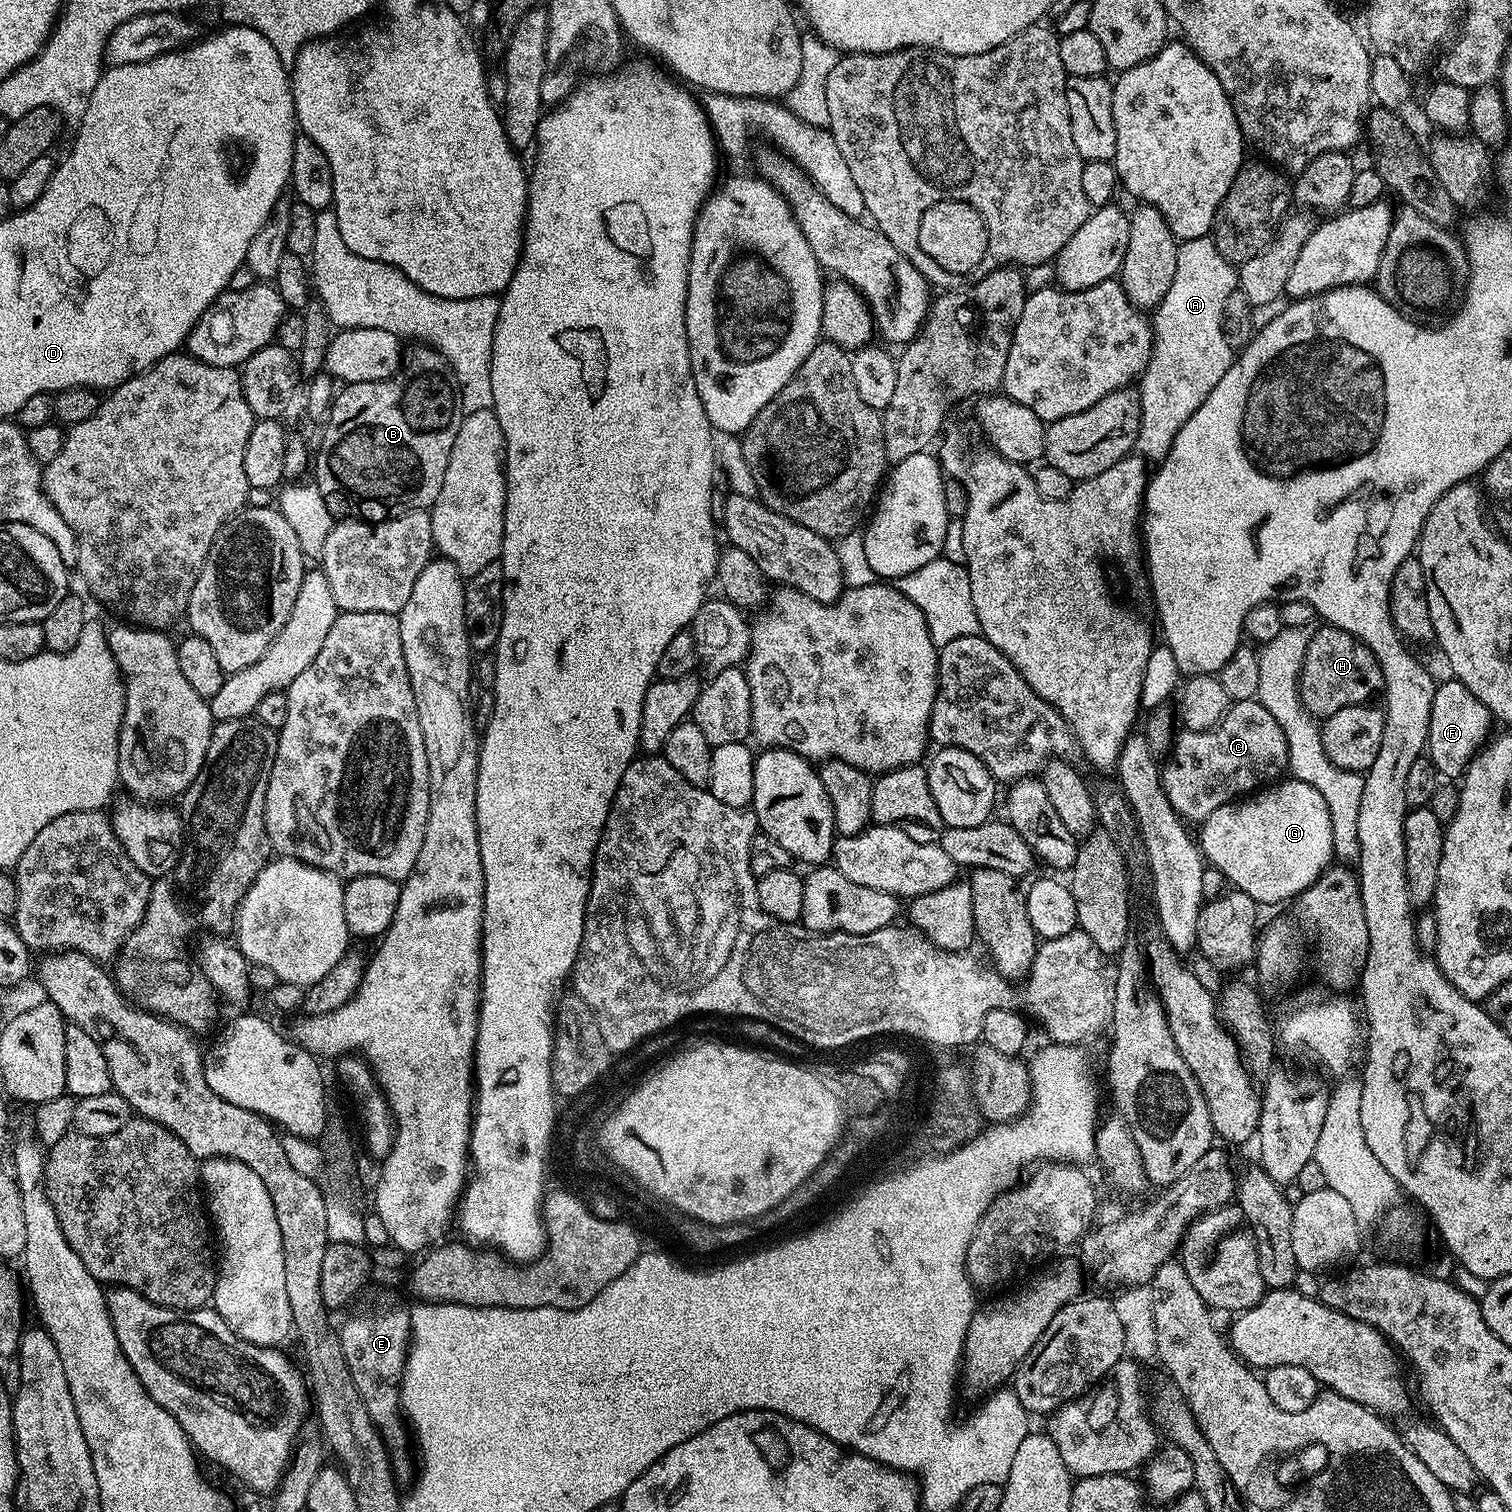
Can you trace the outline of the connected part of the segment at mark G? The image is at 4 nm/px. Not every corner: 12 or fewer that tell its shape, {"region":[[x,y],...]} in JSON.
{"region":[[1284,778],[1199,825],[1207,863],[1257,905],[1333,863],[1330,810]]}

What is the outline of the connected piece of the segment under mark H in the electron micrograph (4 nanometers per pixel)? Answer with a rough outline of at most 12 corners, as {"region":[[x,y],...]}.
{"region":[[1317,627],[1300,697],[1317,718],[1366,704],[1384,686],[1374,654]]}

